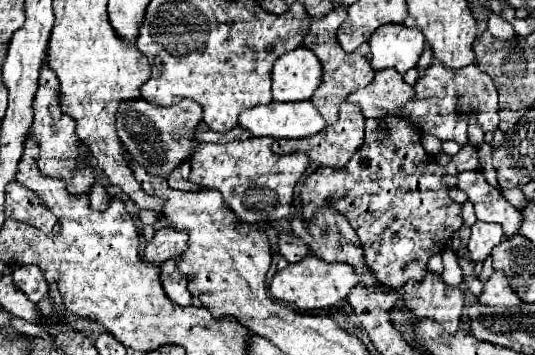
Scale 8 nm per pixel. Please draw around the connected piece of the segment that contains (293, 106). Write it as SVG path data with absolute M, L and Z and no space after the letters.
M271 102L247 108L239 114L239 126L251 136L307 138L321 132L327 124L313 102Z

